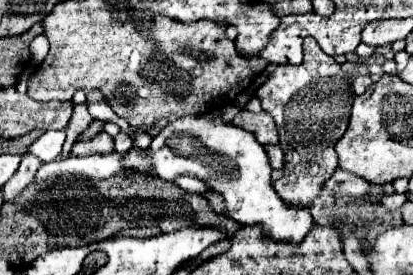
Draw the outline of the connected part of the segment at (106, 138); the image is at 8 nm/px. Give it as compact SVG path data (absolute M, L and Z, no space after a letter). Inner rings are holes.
M101 131L89 141L77 141L75 147L71 149L71 155L85 157L85 155L105 155L111 151L113 151L113 137L105 131Z

